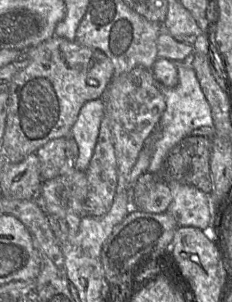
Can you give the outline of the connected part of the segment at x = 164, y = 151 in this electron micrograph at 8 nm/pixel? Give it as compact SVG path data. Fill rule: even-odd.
M173 61L178 69L179 83L175 88L168 88L157 80L155 86L165 98L166 108L155 129L155 142L150 151L141 150L138 159L130 173L130 185L134 185L145 173L160 174L169 152L186 136L201 127L214 127L211 107L197 79L193 67L187 71L183 64Z

